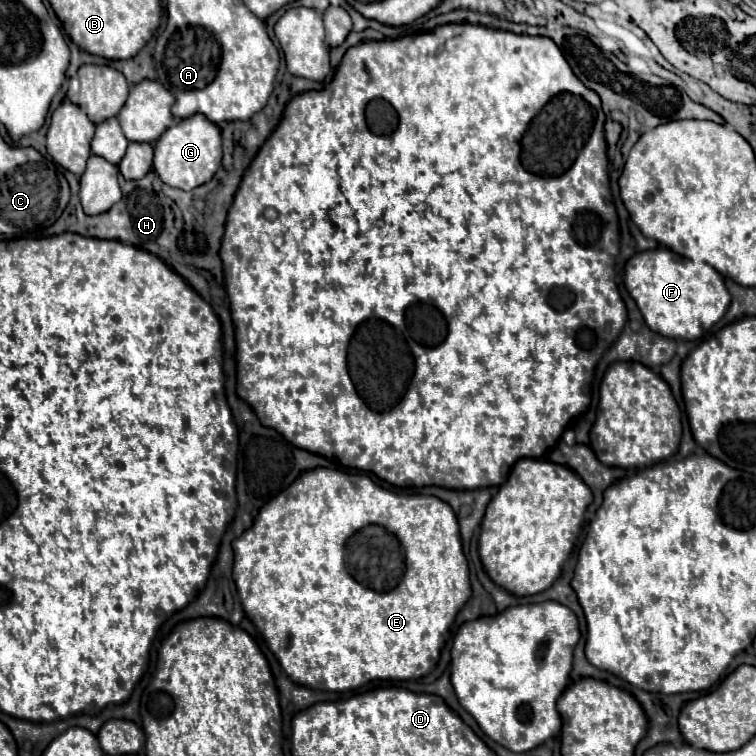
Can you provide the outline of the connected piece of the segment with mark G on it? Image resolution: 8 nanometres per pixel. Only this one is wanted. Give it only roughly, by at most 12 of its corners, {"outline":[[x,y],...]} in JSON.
{"outline":[[195,113],[155,143],[153,171],[191,191],[221,165],[221,131]]}

